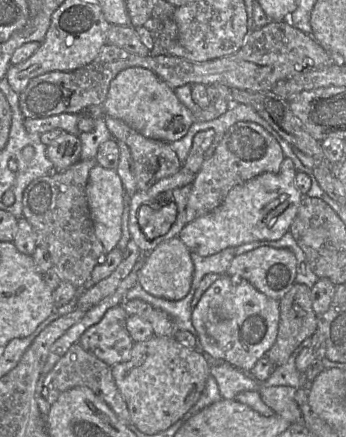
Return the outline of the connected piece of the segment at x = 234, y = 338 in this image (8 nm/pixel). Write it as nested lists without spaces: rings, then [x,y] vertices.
[[[222,274],[204,292],[197,305],[193,308],[192,323],[206,353],[215,359],[224,360],[230,365],[250,373],[256,362],[266,355],[277,337],[279,300],[258,291],[245,279],[235,279],[228,274]]]

